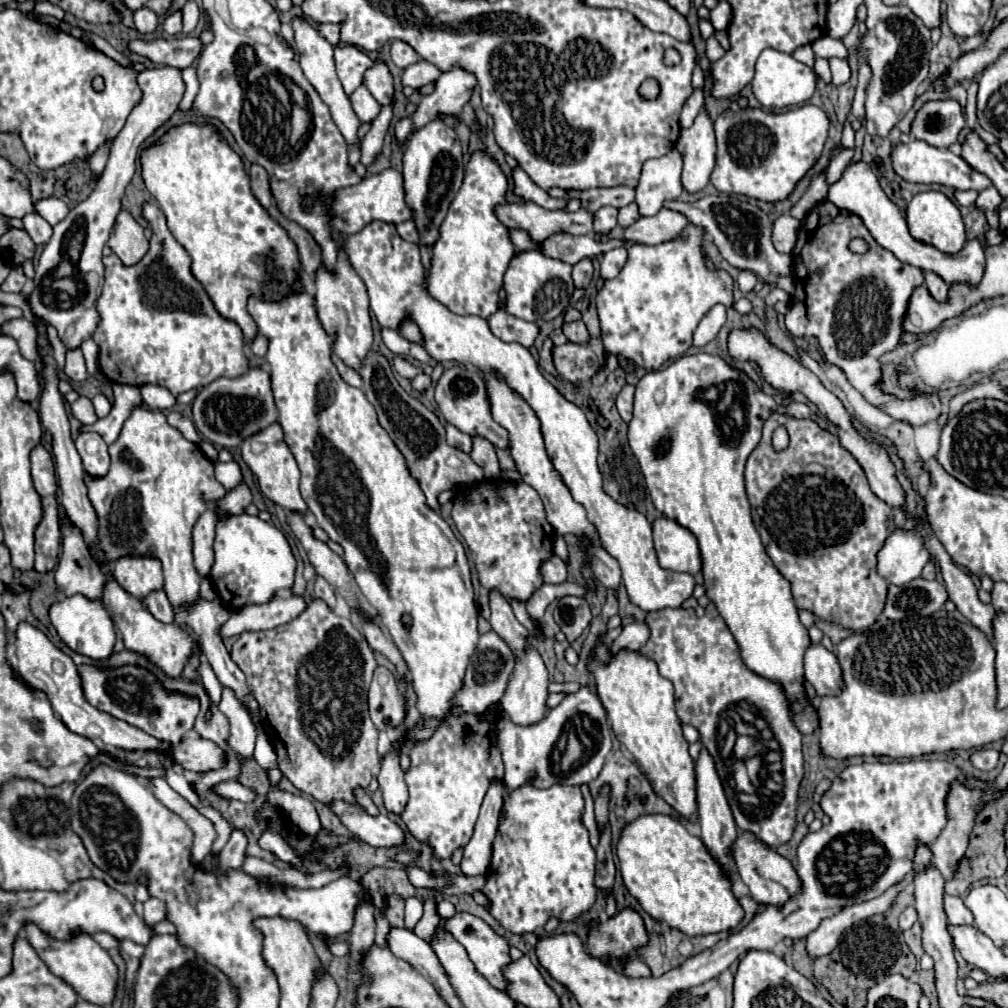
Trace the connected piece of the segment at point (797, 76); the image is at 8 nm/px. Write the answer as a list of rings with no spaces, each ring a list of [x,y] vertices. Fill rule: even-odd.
[[[764,49],[756,63],[756,75],[752,79],[752,91],[754,97],[766,107],[766,109],[784,109],[802,105],[808,101],[816,91],[816,77],[810,67],[796,61],[792,55],[776,51],[776,49]]]

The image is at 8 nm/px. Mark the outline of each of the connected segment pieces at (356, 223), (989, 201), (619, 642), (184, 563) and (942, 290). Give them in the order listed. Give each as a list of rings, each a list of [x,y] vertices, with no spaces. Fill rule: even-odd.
[[[384,169],[378,175],[362,179],[358,185],[336,191],[332,201],[332,227],[340,233],[356,233],[370,221],[386,221],[386,223],[404,223],[412,219],[412,209],[404,199],[404,181],[402,173],[396,169]]]
[[[990,185],[988,189],[980,191],[980,195],[976,199],[976,207],[980,207],[982,211],[988,211],[988,209],[996,209],[1000,205],[1000,201],[1002,201],[1000,193],[996,193],[996,187]]]
[[[630,623],[630,625],[626,625],[622,629],[618,639],[610,645],[610,653],[616,655],[616,653],[620,653],[624,649],[640,651],[646,645],[648,637],[650,637],[650,631],[648,631],[646,623]]]
[[[136,407],[130,419],[124,423],[120,437],[108,447],[110,451],[110,469],[104,477],[84,475],[88,485],[88,497],[98,517],[98,535],[96,549],[102,551],[104,563],[112,563],[120,557],[156,557],[162,563],[164,585],[168,601],[174,609],[182,605],[192,605],[200,599],[200,583],[204,577],[196,573],[192,565],[192,529],[198,517],[224,495],[224,487],[214,477],[214,463],[202,453],[202,449],[184,435],[168,425],[162,411],[152,411],[146,407]]]
[[[924,273],[926,287],[932,293],[932,297],[940,303],[948,303],[948,283],[942,281],[936,273]]]

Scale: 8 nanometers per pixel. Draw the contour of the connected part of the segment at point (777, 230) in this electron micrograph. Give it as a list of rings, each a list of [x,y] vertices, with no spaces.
[[[780,215],[774,223],[772,231],[772,243],[778,253],[792,253],[796,245],[796,237],[800,231],[800,221],[792,215]]]

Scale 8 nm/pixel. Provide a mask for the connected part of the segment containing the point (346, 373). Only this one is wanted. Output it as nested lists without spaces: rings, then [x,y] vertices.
[[[336,355],[332,357],[332,361],[334,361],[334,365],[336,365],[336,369],[338,369],[340,377],[342,377],[348,385],[352,385],[352,387],[362,387],[362,379],[360,379],[360,375],[358,375],[354,369],[346,367],[346,365],[336,357]]]

